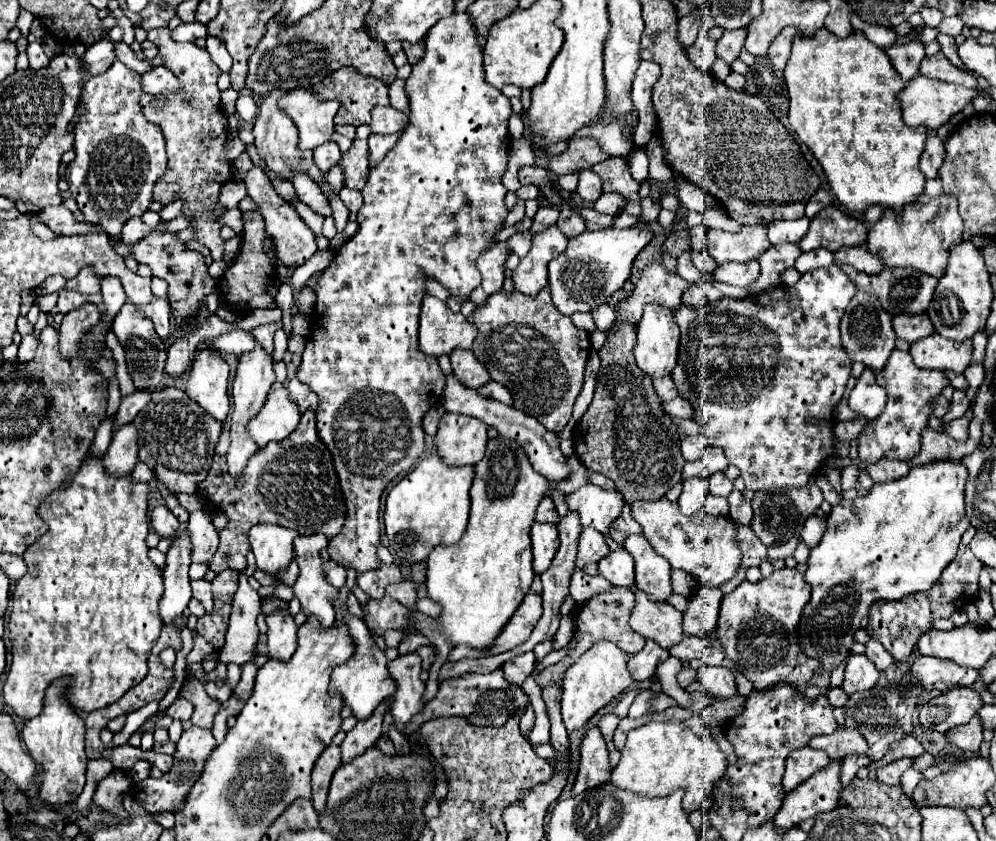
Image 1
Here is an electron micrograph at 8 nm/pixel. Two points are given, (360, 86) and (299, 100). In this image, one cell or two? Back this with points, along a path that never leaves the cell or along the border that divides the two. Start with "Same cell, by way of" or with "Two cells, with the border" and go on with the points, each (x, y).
Two cells, with the border (310, 89), (315, 98), (321, 102), (336, 100), (341, 103), (339, 113), (336, 113), (335, 116), (335, 124)

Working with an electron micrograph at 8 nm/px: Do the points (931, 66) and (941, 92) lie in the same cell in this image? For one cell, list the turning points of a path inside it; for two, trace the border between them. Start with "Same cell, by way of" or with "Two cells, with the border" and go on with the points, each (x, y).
Two cells, with the border (919, 74), (924, 74), (926, 77), (935, 80), (940, 80), (943, 82), (947, 81), (957, 83), (958, 85), (964, 85), (964, 87), (977, 88)

